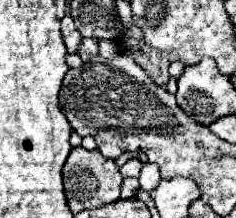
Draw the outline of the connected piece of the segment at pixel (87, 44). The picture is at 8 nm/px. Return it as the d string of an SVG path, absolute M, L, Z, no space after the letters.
M83 38L82 43L80 45L80 49L78 51L78 55L80 55L82 61L88 61L88 59L92 59L92 57L98 56L98 43L99 39L96 38Z

